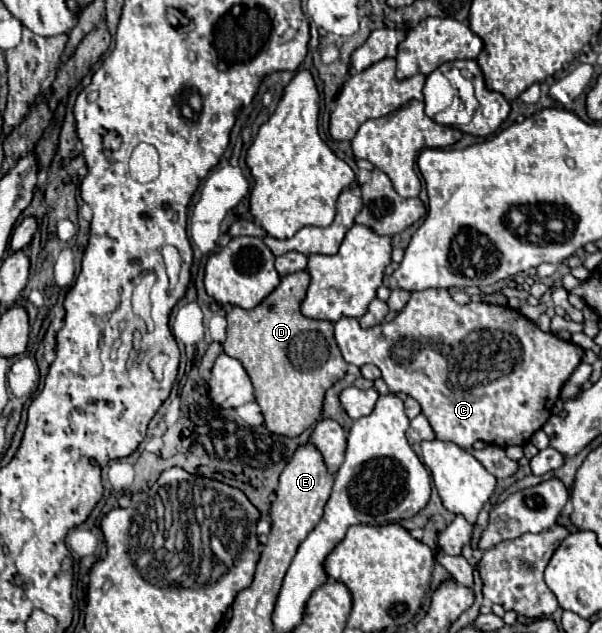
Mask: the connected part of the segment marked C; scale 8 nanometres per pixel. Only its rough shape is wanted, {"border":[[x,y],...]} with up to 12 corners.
{"border":[[411,293],[335,323],[437,439],[529,443],[579,345],[517,309]]}

